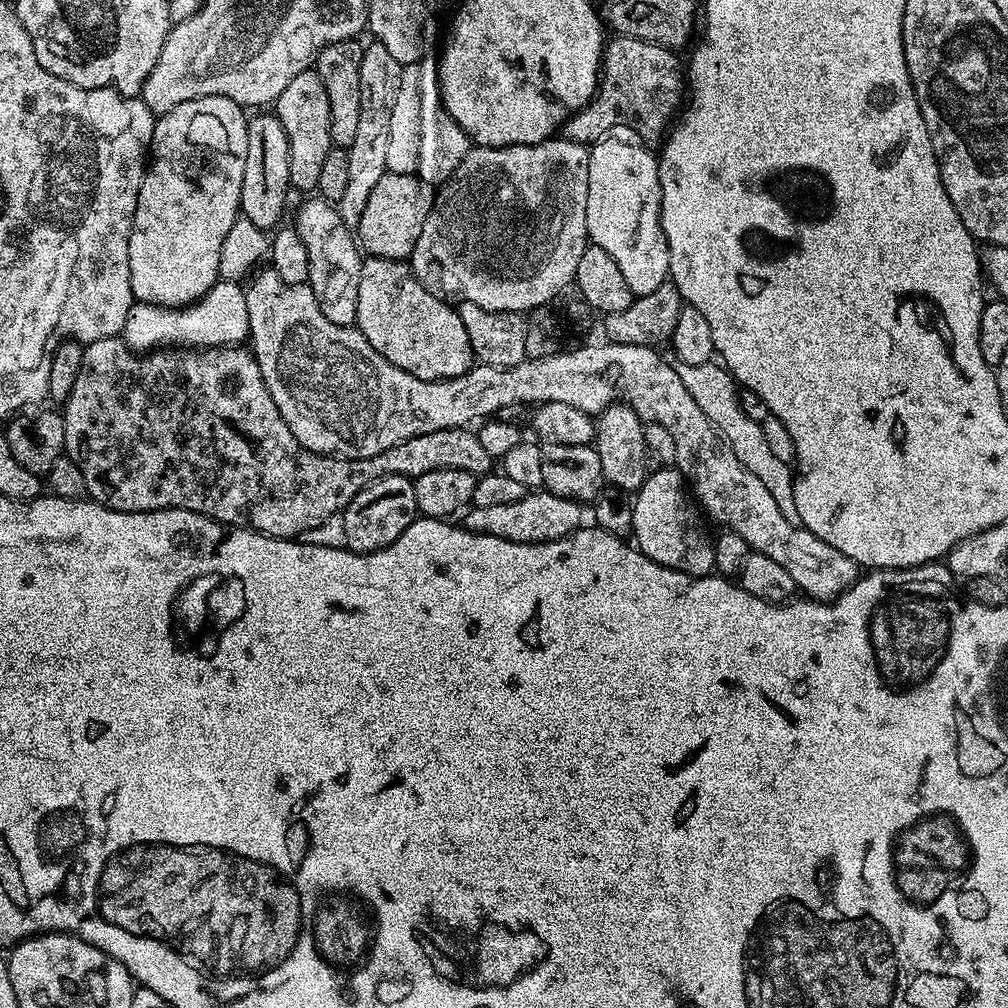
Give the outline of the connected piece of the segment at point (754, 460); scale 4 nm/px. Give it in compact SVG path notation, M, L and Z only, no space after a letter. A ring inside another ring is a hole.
M709 362L702 366L680 364L676 368L676 373L678 378L682 378L686 390L690 390L694 402L698 402L698 406L702 406L702 414L706 414L706 418L710 418L710 422L716 424L716 429L723 434L729 446L734 450L734 454L738 454L738 462L742 462L742 466L746 466L746 470L750 470L750 474L754 474L754 478L762 478L762 486L766 486L766 490L770 490L770 494L774 494L774 502L778 502L778 510L782 510L782 514L786 514L786 522L799 525L798 506L792 485L793 469L786 462L774 458L774 453L766 443L766 434L762 434L762 423L747 416L746 410L741 404L738 385L732 379L732 374L727 367L720 362Z

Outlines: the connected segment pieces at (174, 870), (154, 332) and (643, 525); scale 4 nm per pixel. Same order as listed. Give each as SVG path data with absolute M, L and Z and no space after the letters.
M128 840L128 844L120 844L120 848L112 848L104 860L100 860L100 872L96 872L96 884L92 884L92 920L100 920L100 924L108 924L108 928L120 928L124 936L132 936L132 940L148 940L148 944L160 944L160 948L168 948L184 968L192 968L204 984L260 984L260 980L268 980L272 972L280 972L292 956L296 956L296 948L300 948L300 936L308 932L308 924L304 924L304 892L300 892L300 884L284 872L284 868L276 868L272 860L260 860L260 856L248 856L248 852L236 852L236 848L228 848L228 844L204 844L204 840L192 840L192 844L180 844L180 840Z
M217 280L200 300L182 308L163 308L157 304L133 303L124 323L122 339L133 350L156 350L161 346L227 348L249 339L245 289L235 280Z
M664 466L653 476L647 476L644 484L634 493L631 501L633 508L633 530L635 547L646 553L654 562L658 562L667 568L677 568L691 576L707 576L716 567L716 549L714 540L704 529L705 517L697 506L693 497L686 491L686 481L679 468Z

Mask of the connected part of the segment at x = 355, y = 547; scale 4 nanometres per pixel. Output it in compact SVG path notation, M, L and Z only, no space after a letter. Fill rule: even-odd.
M387 476L360 491L342 515L346 522L346 547L350 552L378 552L394 543L417 520L413 481L407 476Z

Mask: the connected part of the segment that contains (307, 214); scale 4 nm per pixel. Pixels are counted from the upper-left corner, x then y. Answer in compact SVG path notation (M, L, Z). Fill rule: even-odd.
M313 198L296 212L294 227L306 246L306 258L310 258L308 284L320 304L322 314L338 326L352 326L358 310L358 274L362 252L351 229L342 222L340 209L335 203Z

